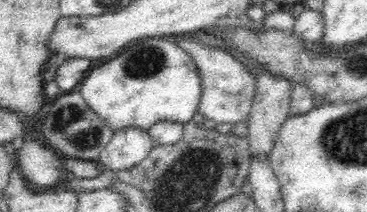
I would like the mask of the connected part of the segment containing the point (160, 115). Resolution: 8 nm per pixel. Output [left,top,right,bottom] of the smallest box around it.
[79,36,201,130]

